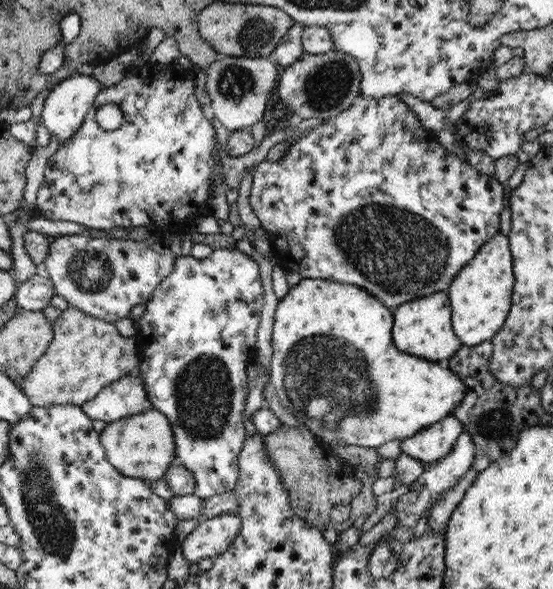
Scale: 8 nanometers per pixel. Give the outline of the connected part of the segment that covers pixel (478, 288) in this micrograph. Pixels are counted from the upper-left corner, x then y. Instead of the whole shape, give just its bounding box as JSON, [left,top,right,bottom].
[446,234,516,347]

